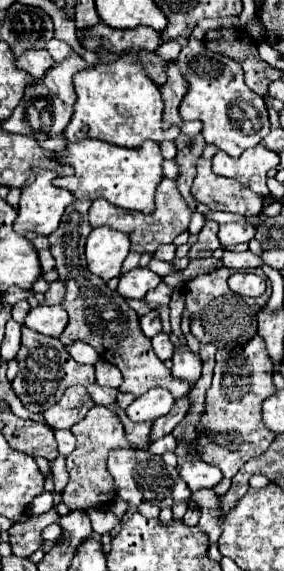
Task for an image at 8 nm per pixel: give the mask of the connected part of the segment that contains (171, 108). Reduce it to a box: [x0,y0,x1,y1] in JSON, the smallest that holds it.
[160,62,186,126]

